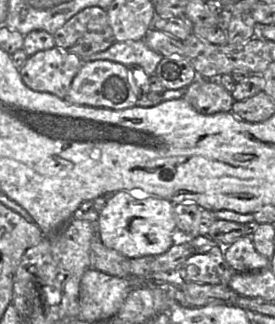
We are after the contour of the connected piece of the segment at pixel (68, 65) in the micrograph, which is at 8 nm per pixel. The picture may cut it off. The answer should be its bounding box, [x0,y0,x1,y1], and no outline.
[19,46,83,99]

